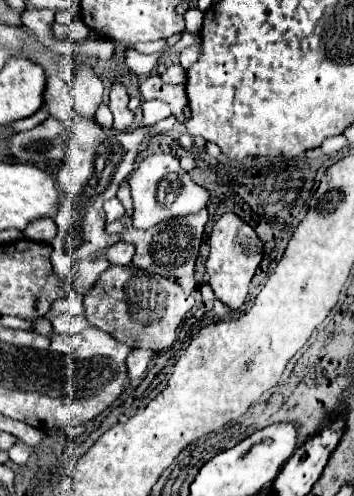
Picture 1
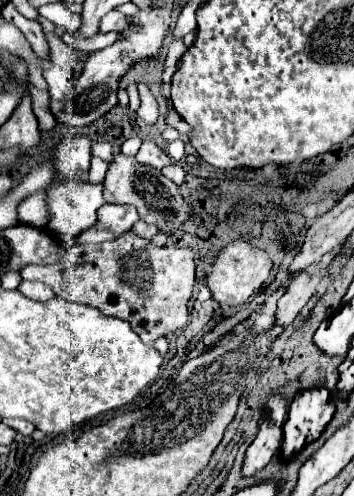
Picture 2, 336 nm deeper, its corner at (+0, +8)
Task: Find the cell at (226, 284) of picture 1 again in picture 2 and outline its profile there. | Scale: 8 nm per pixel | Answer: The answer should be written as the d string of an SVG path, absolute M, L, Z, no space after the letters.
M235 240L219 252L219 256L207 276L207 282L209 282L209 290L211 290L213 298L221 306L235 308L235 306L245 304L265 284L267 278L269 278L269 274L263 274L263 250L249 242Z

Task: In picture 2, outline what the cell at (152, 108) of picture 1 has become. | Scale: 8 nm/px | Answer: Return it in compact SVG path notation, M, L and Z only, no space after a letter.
M97 142L97 144L91 146L91 154L109 162L113 158L113 146L109 142Z

